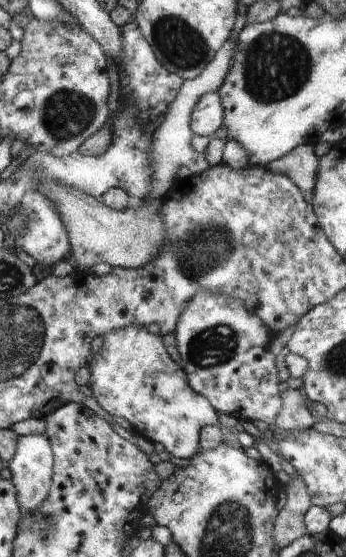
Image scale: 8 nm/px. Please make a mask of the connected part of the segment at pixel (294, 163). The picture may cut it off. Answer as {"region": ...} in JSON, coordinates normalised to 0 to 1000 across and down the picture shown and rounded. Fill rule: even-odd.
{"region":[[[908,257],[861,260],[829,278],[775,293],[789,311],[824,312],[864,336],[884,363],[905,366],[922,303],[922,284],[908,273]]]}

